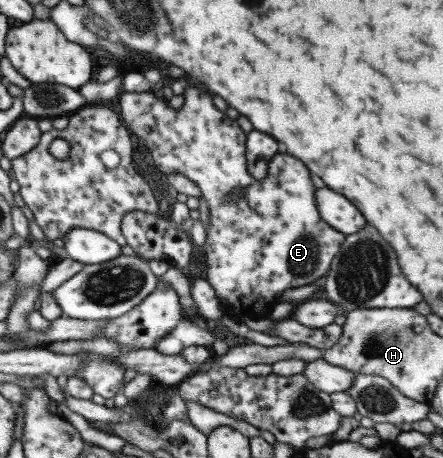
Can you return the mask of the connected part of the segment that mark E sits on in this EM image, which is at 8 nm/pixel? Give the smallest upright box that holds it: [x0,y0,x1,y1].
[114,84,346,321]

